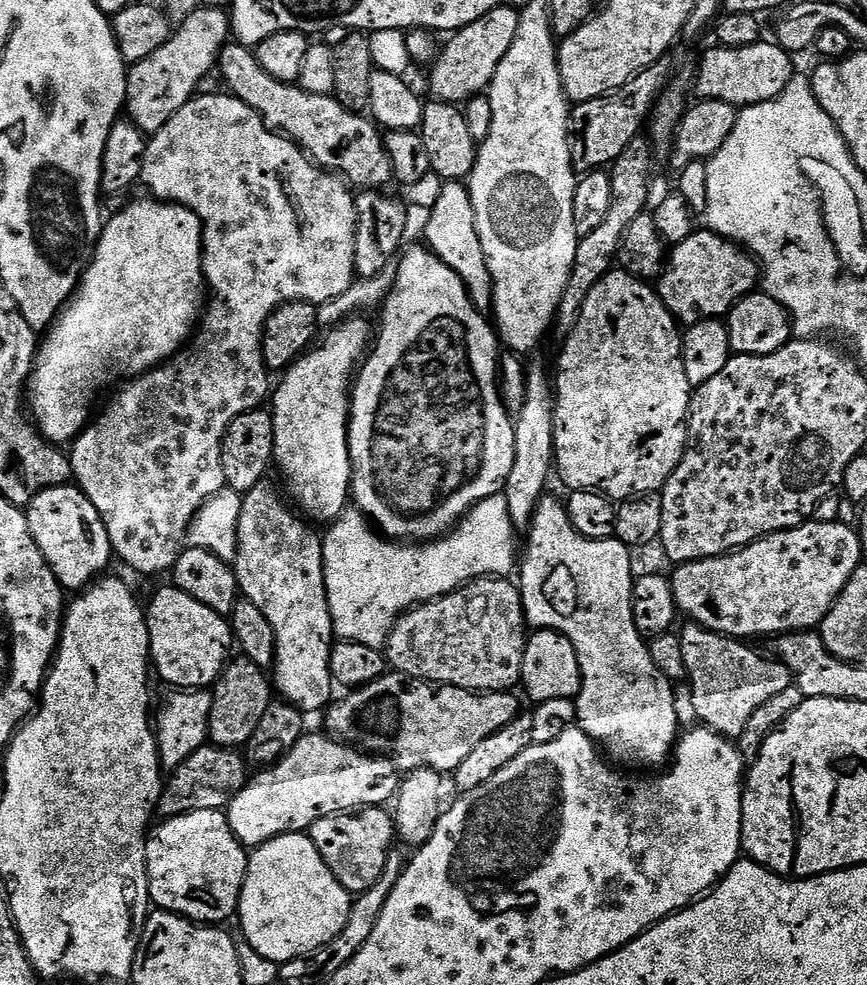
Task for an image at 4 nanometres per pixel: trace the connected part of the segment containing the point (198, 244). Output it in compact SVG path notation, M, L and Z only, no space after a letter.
M155 198L148 200L136 200L128 204L116 217L109 219L104 226L104 233L100 241L96 243L96 255L92 257L91 264L84 270L80 278L80 287L76 289L71 300L68 301L58 321L52 326L48 337L43 337L38 348L36 363L30 377L30 387L26 392L26 400L30 405L30 416L37 428L46 439L57 446L71 445L72 441L88 427L92 412L92 399L103 388L111 386L115 380L119 382L131 382L145 372L159 369L161 365L172 359L193 339L198 325L202 319L202 313L206 308L206 281L204 278L204 226L200 223L198 214L194 214L189 208L183 208L180 204L169 204Z

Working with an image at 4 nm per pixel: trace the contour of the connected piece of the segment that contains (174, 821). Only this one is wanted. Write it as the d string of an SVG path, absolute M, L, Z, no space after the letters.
M202 810L167 817L151 829L146 846L148 863L148 895L157 909L174 912L198 924L220 926L237 915L240 895L248 869L249 849L234 834L227 815L223 811Z

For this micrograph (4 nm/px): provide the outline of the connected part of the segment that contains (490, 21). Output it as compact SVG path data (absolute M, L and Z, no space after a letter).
M495 8L490 10L478 22L461 28L451 37L452 40L444 49L439 49L432 68L432 92L437 101L463 105L463 100L485 91L491 84L498 70L498 62L506 58L506 50L510 50L510 42L514 42L514 34L518 34L520 12L514 8Z

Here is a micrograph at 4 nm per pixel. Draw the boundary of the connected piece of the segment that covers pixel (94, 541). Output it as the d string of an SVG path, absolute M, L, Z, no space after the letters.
M63 484L47 488L28 504L26 515L30 534L61 588L84 590L107 573L104 571L108 563L114 560L110 534L106 534L106 526L98 510L94 510L94 502L86 498L80 487Z

